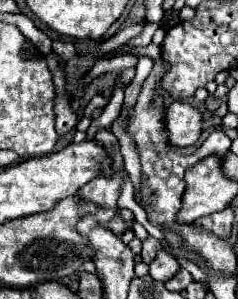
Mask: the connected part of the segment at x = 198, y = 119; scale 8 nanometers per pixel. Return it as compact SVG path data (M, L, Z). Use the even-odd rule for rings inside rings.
M174 102L166 112L166 126L172 146L186 148L196 144L202 134L202 112L190 102Z

